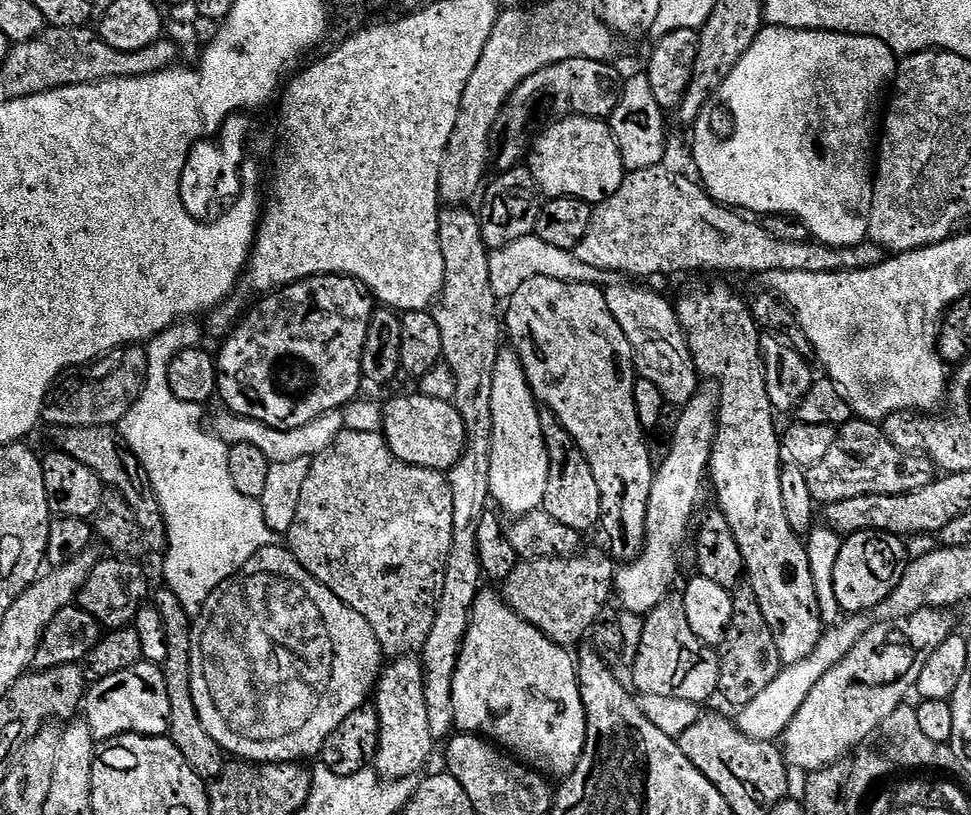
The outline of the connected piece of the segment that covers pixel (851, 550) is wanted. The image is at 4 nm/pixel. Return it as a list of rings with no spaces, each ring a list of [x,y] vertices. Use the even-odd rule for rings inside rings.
[[[874,528],[843,537],[833,574],[834,595],[841,613],[868,614],[864,612],[878,607],[883,600],[891,601],[910,563],[910,555],[900,540],[895,532],[877,532]]]

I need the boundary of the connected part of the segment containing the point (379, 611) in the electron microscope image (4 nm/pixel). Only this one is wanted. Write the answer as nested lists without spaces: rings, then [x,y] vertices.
[[[342,430],[337,434],[335,442],[325,452],[320,452],[312,460],[312,469],[302,486],[302,498],[298,506],[298,514],[286,534],[286,540],[288,540],[286,544],[292,555],[295,556],[296,561],[317,582],[325,584],[342,603],[353,608],[358,614],[362,614],[362,618],[366,618],[366,622],[370,622],[370,630],[374,630],[374,634],[378,638],[381,653],[385,657],[399,658],[407,657],[417,650],[423,649],[425,642],[428,641],[428,635],[434,626],[436,606],[440,599],[440,587],[444,585],[444,567],[450,554],[453,530],[454,502],[445,473],[435,472],[433,468],[419,468],[413,464],[402,462],[389,450],[388,443],[380,432]]]

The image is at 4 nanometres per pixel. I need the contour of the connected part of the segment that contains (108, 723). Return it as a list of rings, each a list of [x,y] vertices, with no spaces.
[[[141,662],[95,681],[84,693],[82,720],[96,742],[131,732],[139,736],[168,736],[172,715],[163,667]]]

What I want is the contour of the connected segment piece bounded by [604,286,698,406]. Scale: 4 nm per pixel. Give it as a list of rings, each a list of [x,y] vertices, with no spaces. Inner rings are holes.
[[[609,287],[604,297],[610,314],[614,314],[618,326],[622,326],[622,334],[626,334],[630,342],[639,378],[652,382],[669,405],[685,405],[698,391],[698,367],[688,349],[687,338],[679,324],[673,301],[668,301],[666,297],[659,296],[648,288],[620,287]]]

